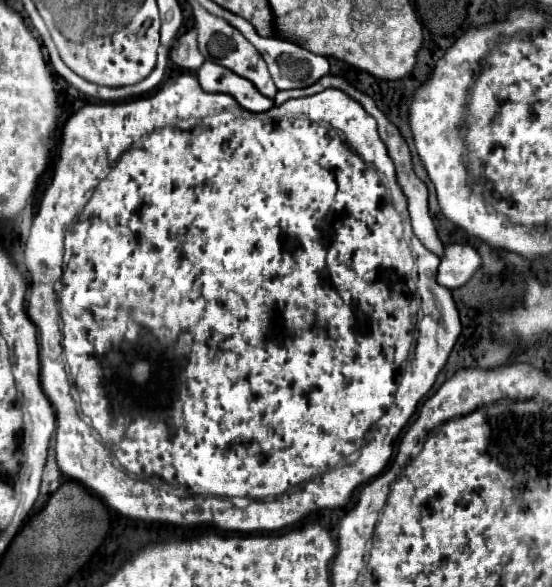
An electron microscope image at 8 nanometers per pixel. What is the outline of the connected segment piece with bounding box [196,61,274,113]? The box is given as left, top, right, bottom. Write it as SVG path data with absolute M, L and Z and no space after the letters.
M204 61L204 65L196 71L198 83L208 93L228 93L232 95L240 107L252 113L262 113L270 109L274 103L272 99L262 99L254 87L250 87L248 79L242 79L240 75L234 75L226 71L226 67L218 67L216 63Z

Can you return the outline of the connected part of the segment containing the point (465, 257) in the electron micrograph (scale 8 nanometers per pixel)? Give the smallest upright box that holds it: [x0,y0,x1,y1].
[436,243,480,289]

